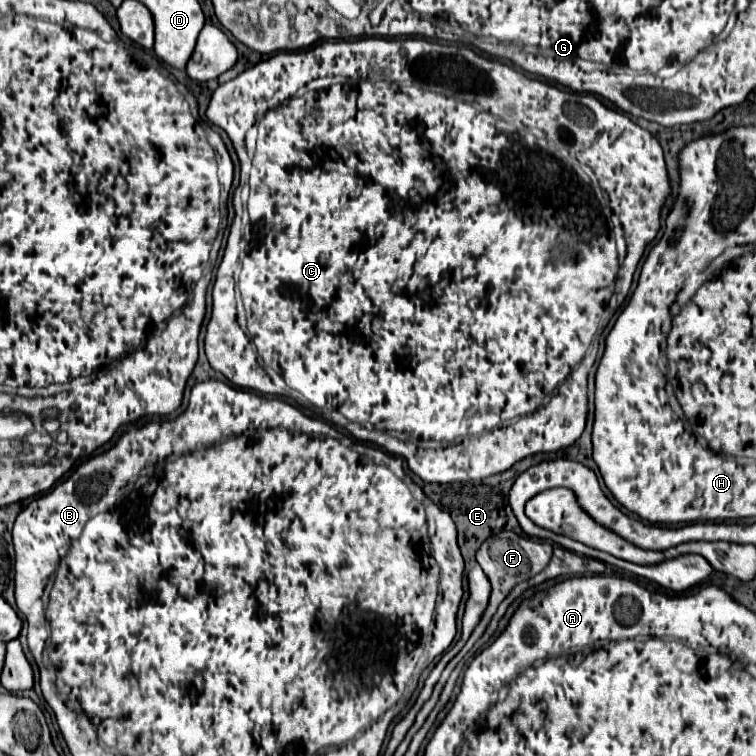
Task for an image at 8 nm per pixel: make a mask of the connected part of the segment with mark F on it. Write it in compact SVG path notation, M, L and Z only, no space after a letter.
M499 532L499 534L493 534L491 538L487 538L481 548L477 550L477 562L479 566L483 568L483 572L487 574L491 586L493 586L493 592L491 592L491 600L489 600L489 606L487 606L487 612L483 614L479 626L475 628L475 634L473 638L467 642L467 646L475 644L481 634L485 632L489 620L493 618L493 614L497 612L499 604L509 596L509 592L519 584L519 582L525 582L529 578L533 578L537 572L541 572L549 560L553 556L553 544L549 542L543 542L543 540L533 540L533 538L527 538L527 536L519 536L515 532Z

